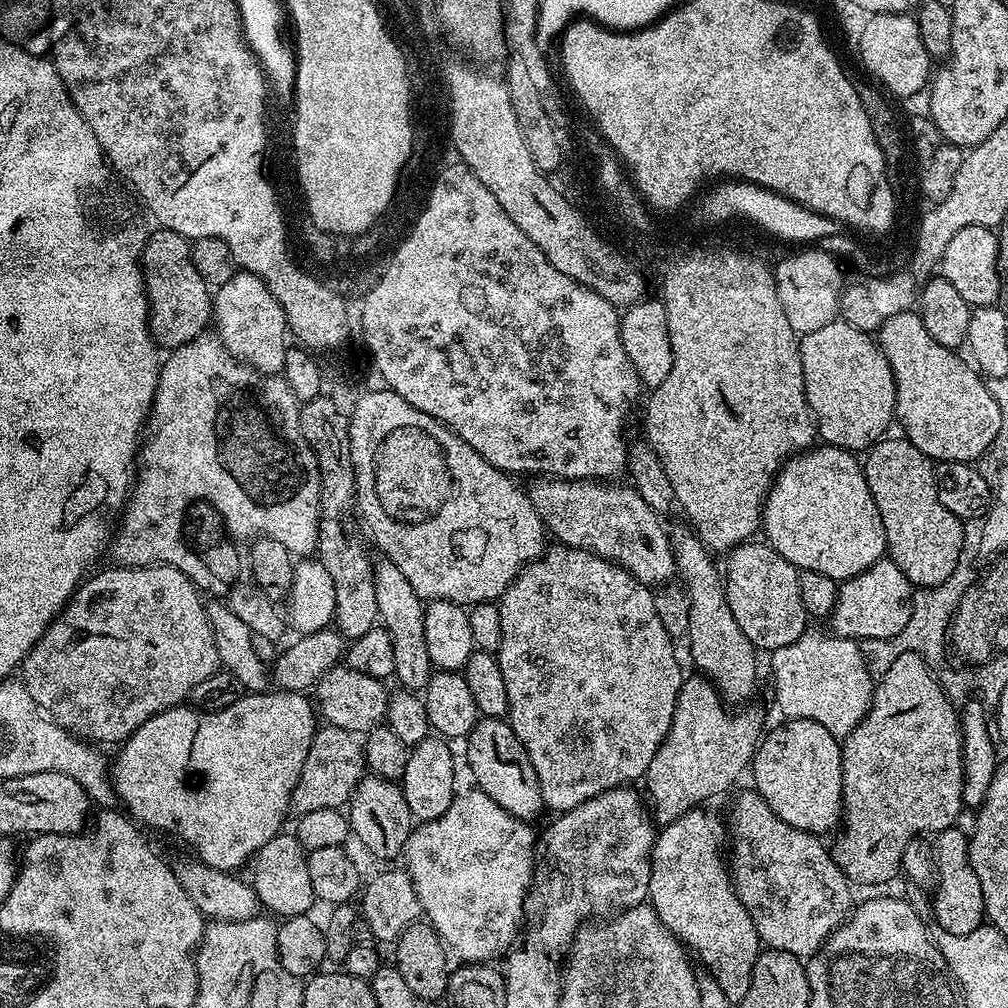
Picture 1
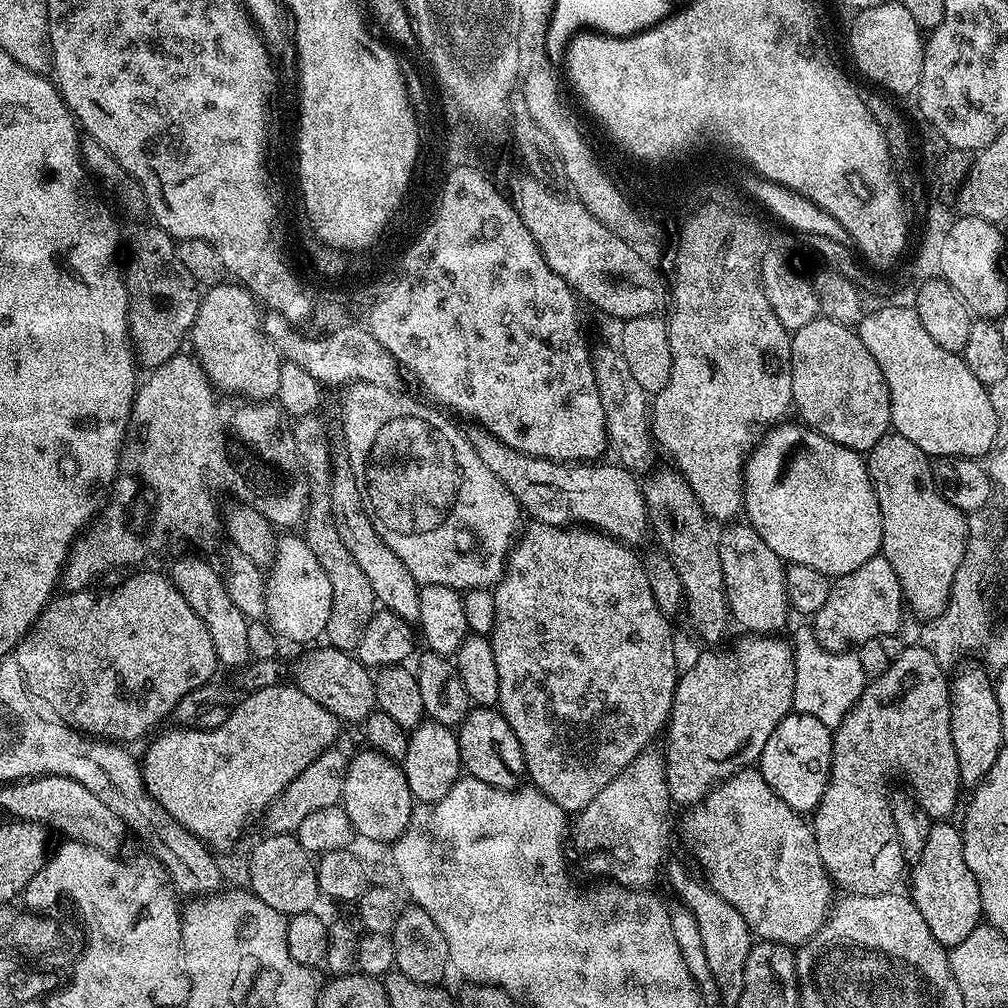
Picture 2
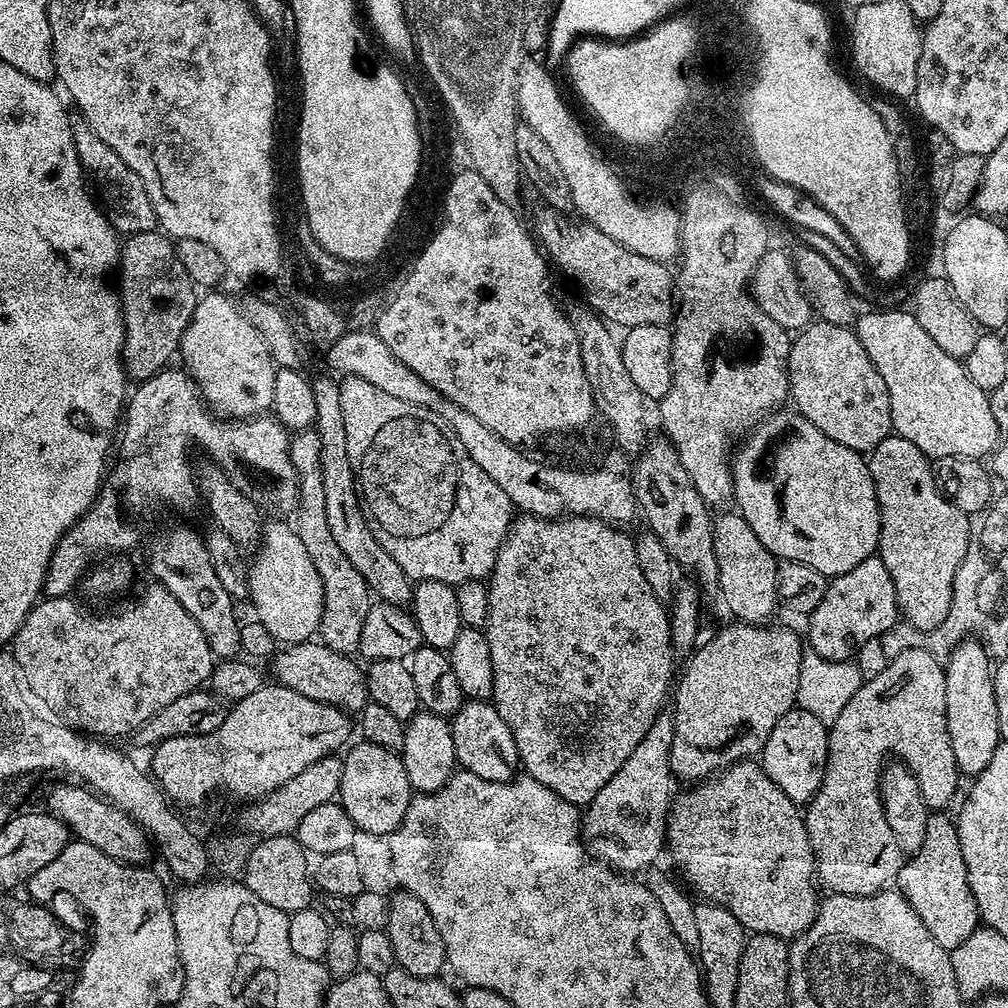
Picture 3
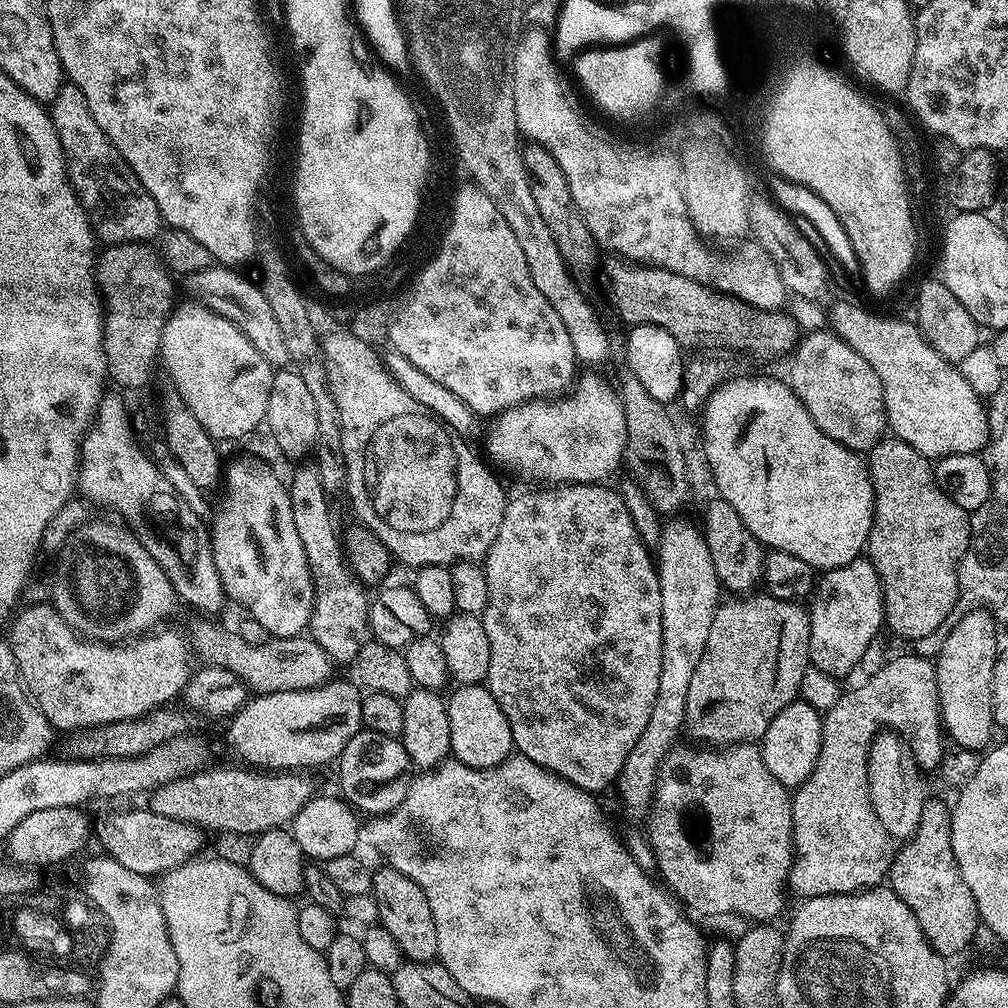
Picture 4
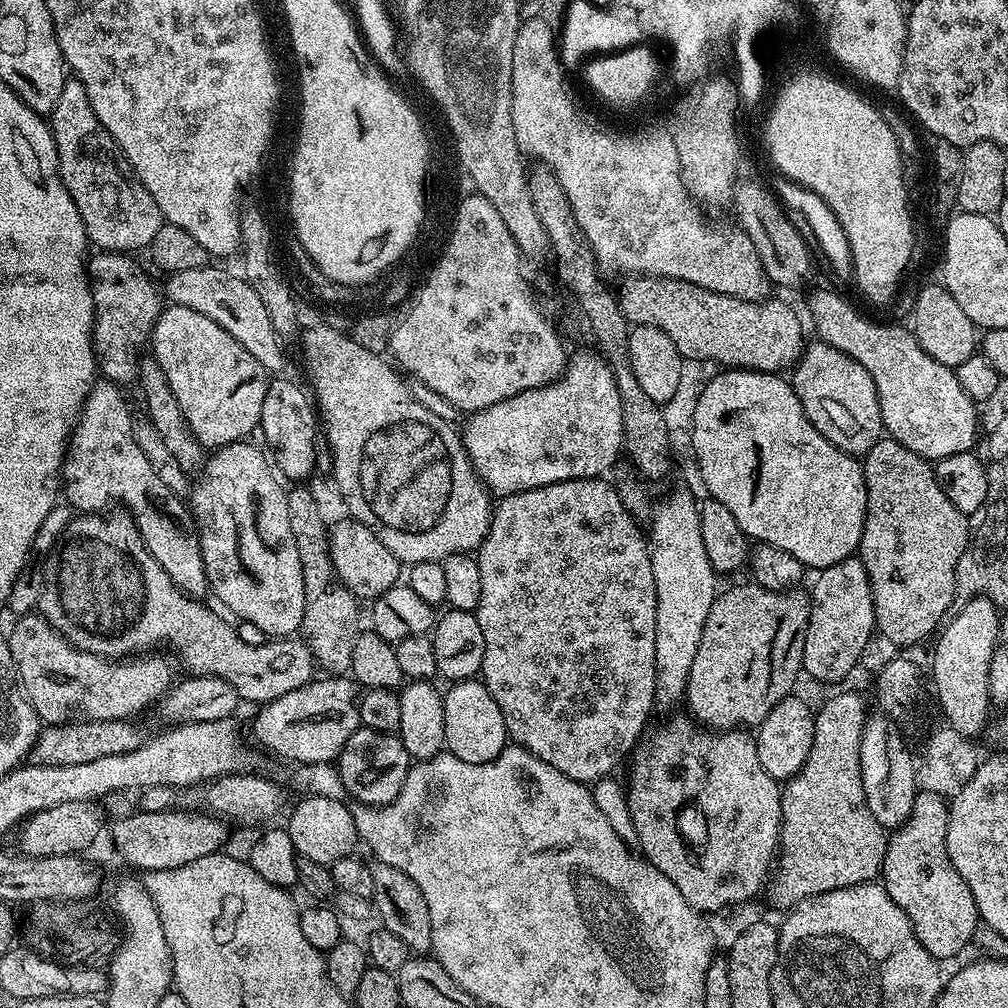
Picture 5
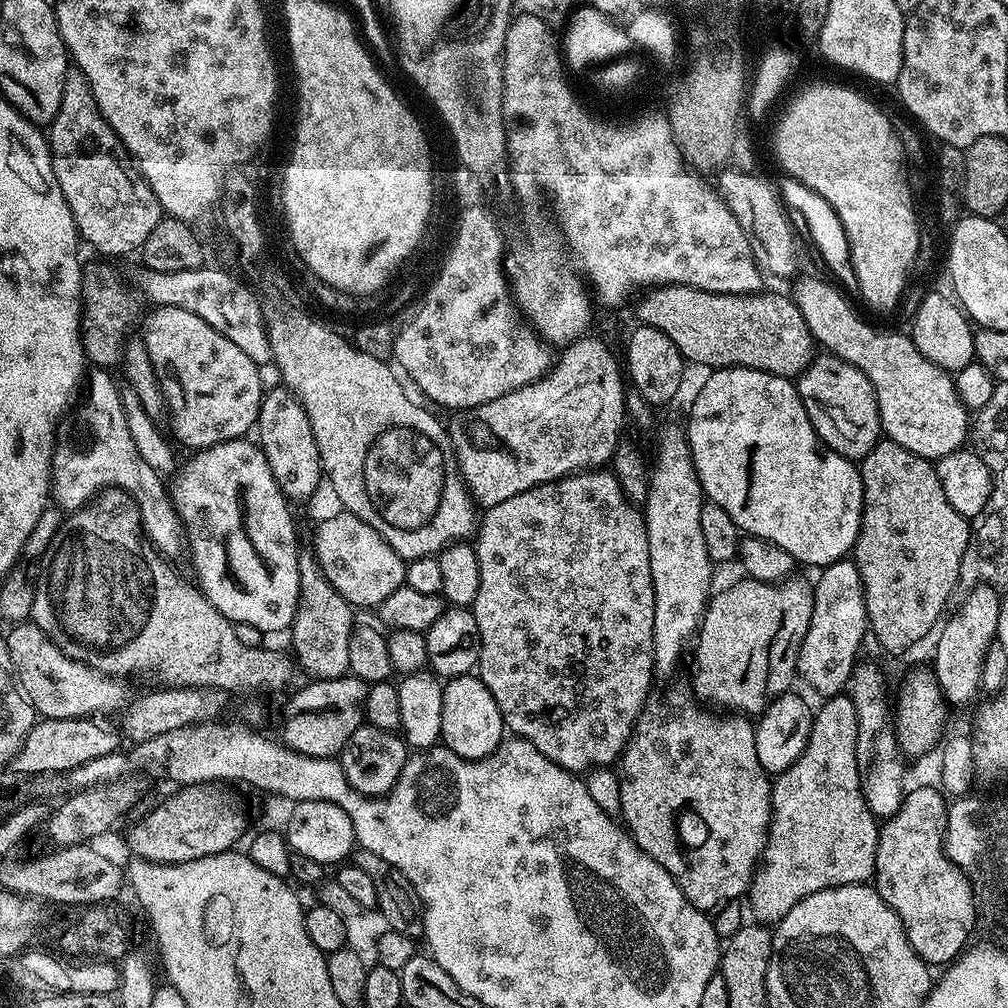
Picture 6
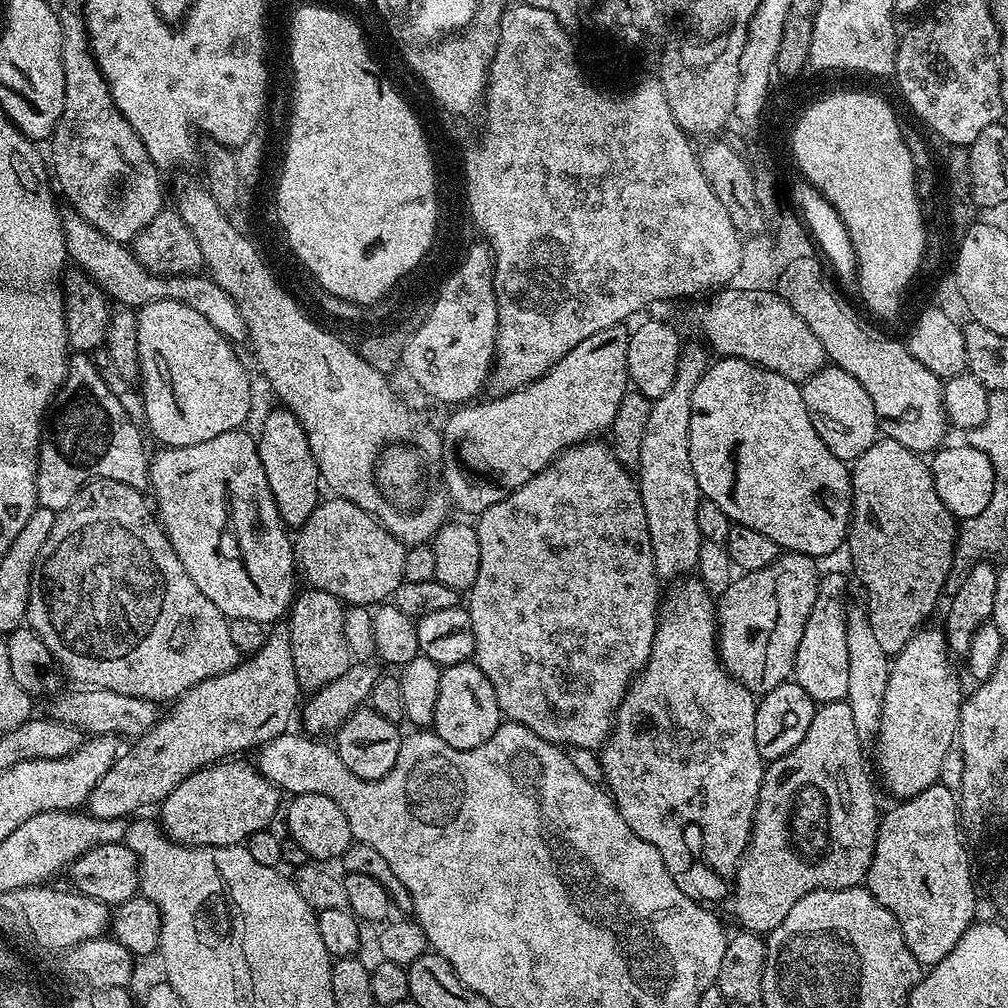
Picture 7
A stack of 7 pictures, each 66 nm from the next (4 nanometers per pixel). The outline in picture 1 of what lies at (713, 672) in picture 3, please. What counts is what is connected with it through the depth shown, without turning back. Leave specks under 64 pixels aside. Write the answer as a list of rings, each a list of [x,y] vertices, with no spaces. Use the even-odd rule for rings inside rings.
[[[692,674],[685,679],[674,708],[672,726],[646,773],[647,799],[657,825],[669,824],[683,812],[707,805],[707,800],[722,795],[743,772],[745,775],[762,736],[761,733],[744,732],[744,728],[755,722],[754,713],[748,712],[732,720],[727,711],[731,712],[707,678]]]

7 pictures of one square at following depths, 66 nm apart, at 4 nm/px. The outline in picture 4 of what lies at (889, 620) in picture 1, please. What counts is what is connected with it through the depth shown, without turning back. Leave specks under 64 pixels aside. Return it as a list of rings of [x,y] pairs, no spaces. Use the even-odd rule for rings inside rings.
[[[861,558],[858,560],[851,560],[846,562],[846,566],[838,566],[837,568],[827,569],[819,577],[818,583],[810,597],[810,605],[807,609],[808,614],[808,625],[810,626],[810,664],[813,669],[817,669],[824,672],[826,675],[830,675],[835,678],[843,678],[847,672],[852,672],[860,664],[860,659],[868,652],[868,647],[872,644],[872,639],[880,632],[880,627],[885,627],[886,621],[884,619],[884,591],[882,590],[882,582],[878,578],[878,570],[874,570],[871,560],[867,558]]]

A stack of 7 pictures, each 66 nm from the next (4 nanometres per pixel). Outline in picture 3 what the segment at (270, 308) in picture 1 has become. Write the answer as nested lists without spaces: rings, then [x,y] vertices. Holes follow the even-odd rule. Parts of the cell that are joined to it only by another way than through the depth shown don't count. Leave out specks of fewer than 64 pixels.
[[[212,290],[201,295],[196,301],[196,308],[185,332],[181,336],[178,356],[184,359],[183,367],[193,382],[200,387],[200,394],[205,404],[220,418],[251,418],[267,413],[274,398],[274,378],[278,367],[272,359],[270,350],[264,341],[264,335],[252,325],[245,309],[240,308],[220,290]]]

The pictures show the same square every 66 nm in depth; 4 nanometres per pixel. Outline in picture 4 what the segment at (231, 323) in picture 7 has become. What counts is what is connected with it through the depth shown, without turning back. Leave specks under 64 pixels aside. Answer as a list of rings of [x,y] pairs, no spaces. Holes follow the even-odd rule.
[[[213,266],[199,273],[199,299],[218,314],[222,314],[222,318],[234,322],[234,326],[238,326],[238,330],[242,330],[242,334],[250,338],[250,342],[262,353],[273,369],[283,369],[290,359],[282,327],[279,326],[274,310],[271,309],[270,302],[266,300],[259,283],[255,279],[247,280],[243,274],[243,271],[225,266]]]

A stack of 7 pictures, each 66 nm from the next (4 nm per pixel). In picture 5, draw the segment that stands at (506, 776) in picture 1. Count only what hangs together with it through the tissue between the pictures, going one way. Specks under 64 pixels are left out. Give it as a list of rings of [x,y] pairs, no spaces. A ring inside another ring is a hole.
[[[479,679],[457,680],[451,685],[449,692],[443,693],[444,713],[446,722],[444,723],[444,748],[451,752],[452,755],[462,758],[462,762],[471,764],[481,764],[490,762],[502,754],[504,748],[509,747],[510,737],[506,730],[506,722],[502,710],[498,710],[498,702],[490,694],[490,690]]]

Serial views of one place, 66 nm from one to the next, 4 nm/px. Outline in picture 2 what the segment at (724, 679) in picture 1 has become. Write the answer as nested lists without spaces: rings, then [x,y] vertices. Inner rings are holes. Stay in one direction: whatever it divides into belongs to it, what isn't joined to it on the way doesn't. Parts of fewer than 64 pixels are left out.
[[[675,470],[655,473],[643,485],[643,494],[648,507],[648,522],[651,535],[660,543],[659,551],[678,570],[682,578],[682,590],[686,605],[686,616],[692,619],[692,628],[705,640],[705,645],[716,646],[728,632],[730,613],[724,589],[720,541],[717,533],[712,533],[713,525],[683,476]]]

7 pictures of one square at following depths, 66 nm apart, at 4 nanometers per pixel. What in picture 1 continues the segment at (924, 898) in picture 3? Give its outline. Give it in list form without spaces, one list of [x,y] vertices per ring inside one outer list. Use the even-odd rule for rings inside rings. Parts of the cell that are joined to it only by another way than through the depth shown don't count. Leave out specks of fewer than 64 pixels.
[[[953,826],[938,833],[935,840],[934,889],[936,888],[936,897],[930,900],[931,915],[935,923],[942,926],[942,930],[955,936],[971,936],[974,930],[978,930],[985,923],[986,913],[982,898],[982,882],[978,882],[978,874],[974,874],[974,866],[970,862],[969,837],[965,829],[963,832],[960,826]]]

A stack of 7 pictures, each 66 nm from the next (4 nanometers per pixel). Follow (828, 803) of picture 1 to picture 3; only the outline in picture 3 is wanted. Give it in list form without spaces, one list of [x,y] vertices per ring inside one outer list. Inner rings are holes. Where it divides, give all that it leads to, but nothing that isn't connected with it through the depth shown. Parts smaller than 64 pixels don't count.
[[[799,706],[790,709],[782,718],[778,718],[778,726],[770,730],[770,738],[766,738],[762,753],[764,773],[790,798],[797,806],[807,805],[824,777],[828,761],[828,728],[825,721]]]

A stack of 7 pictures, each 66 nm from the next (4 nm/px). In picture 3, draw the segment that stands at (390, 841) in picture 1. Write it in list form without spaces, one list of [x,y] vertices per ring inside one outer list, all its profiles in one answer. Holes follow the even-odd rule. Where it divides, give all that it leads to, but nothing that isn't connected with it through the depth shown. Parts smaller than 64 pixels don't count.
[[[365,739],[359,743],[353,743],[343,753],[338,803],[344,807],[346,814],[350,814],[361,833],[369,832],[372,836],[384,838],[402,822],[406,806],[410,806],[412,801],[414,789],[410,778],[406,778],[404,757],[400,752],[391,752],[386,750],[386,746],[378,746]]]

